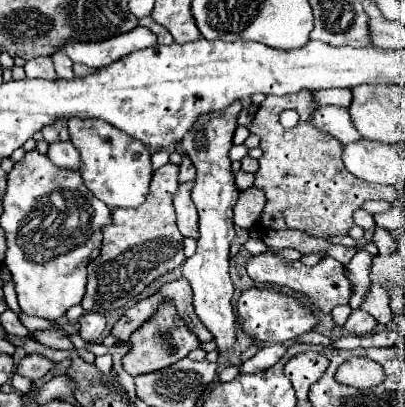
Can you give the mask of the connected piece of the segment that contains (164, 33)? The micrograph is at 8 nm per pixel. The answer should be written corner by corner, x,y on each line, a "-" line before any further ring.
145,17
139,19
139,25
141,27
147,27
147,29
153,31
157,35
158,44
170,45
174,42
172,35
163,26
151,21
151,17

